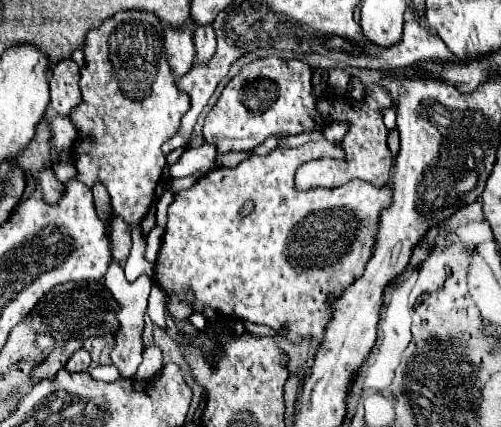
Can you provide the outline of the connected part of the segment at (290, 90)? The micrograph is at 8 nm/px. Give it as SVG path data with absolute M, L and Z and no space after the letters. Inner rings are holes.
M279 56L259 58L241 68L223 88L219 100L205 118L203 136L207 142L215 144L219 152L243 150L261 144L271 136L301 134L313 132L313 128L323 128L335 122L347 122L349 130L341 140L345 152L343 160L321 158L303 164L296 172L295 186L300 190L309 190L313 186L335 188L349 180L365 180L377 188L389 182L393 156L389 156L387 134L389 130L383 124L383 110L393 106L393 98L385 86L375 84L373 90L367 90L361 100L349 96L337 96L331 90L323 90L315 96L313 92L313 70L301 60L283 60Z

